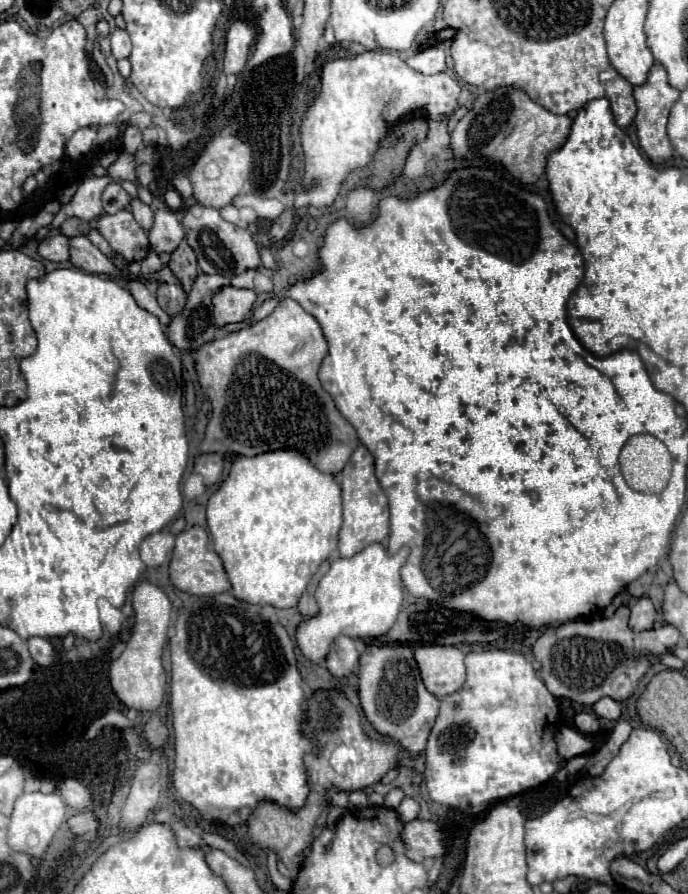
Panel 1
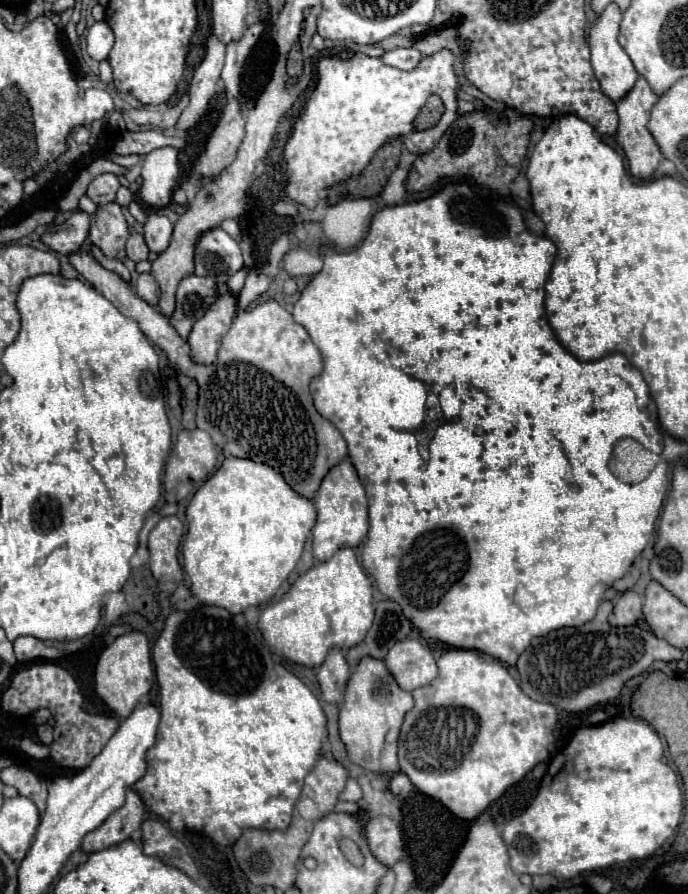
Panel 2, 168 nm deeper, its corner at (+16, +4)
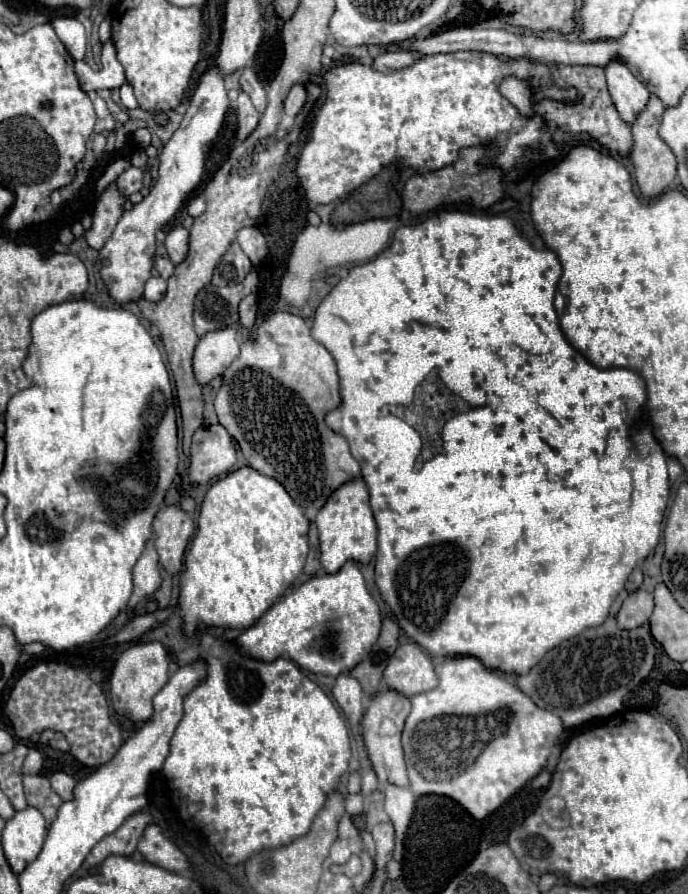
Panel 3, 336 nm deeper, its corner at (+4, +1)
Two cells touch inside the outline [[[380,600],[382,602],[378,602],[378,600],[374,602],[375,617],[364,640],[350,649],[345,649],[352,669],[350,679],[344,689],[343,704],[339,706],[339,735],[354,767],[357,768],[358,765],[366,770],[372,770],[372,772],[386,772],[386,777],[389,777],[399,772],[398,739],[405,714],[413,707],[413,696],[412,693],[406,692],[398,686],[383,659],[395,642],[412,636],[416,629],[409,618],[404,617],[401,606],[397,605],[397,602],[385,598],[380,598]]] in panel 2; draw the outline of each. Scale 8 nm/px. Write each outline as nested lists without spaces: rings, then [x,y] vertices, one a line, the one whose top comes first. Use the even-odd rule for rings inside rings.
[[[385,598],[380,600],[382,602],[374,602],[375,617],[364,640],[350,649],[345,649],[352,668],[362,657],[384,659],[395,642],[407,639],[416,632],[409,618],[404,617],[397,602]]]
[[[362,657],[351,669],[351,676],[343,693],[343,704],[339,706],[339,735],[354,767],[362,766],[372,772],[386,772],[386,777],[399,772],[398,739],[405,714],[413,707],[412,693],[402,690],[392,677],[386,662],[374,657]]]

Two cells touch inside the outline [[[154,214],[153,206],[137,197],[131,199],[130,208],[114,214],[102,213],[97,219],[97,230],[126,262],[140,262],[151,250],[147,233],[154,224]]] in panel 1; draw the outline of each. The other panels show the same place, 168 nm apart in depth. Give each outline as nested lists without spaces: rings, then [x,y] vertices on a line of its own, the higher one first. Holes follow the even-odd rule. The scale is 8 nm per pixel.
[[[138,197],[136,199],[131,199],[130,211],[132,215],[138,222],[138,225],[144,229],[145,233],[149,233],[154,224],[154,214],[155,210],[153,206],[142,202]]]
[[[130,208],[114,214],[102,213],[97,219],[97,230],[126,262],[140,262],[151,250],[147,233],[138,225]]]

